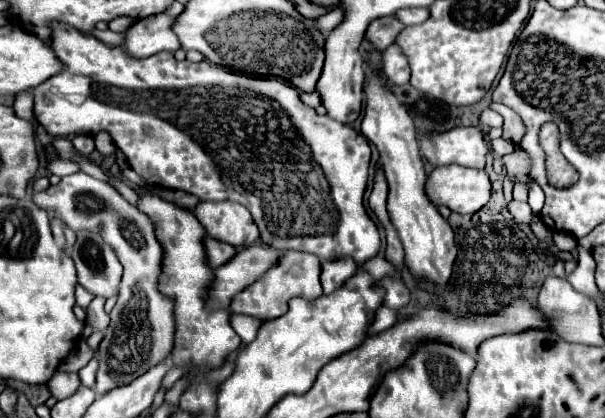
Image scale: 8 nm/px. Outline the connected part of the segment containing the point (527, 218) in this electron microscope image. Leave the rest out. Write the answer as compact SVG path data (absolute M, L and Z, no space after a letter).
M511 202L509 206L509 212L513 214L513 218L515 218L515 222L519 222L519 224L531 224L531 222L535 222L535 220L539 220L539 216L529 208L529 204L525 204L525 202Z

